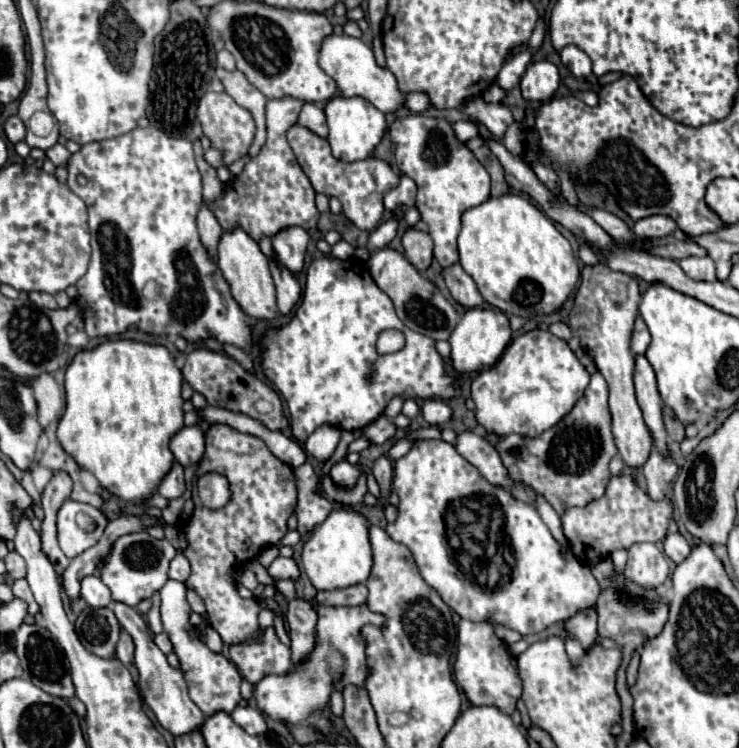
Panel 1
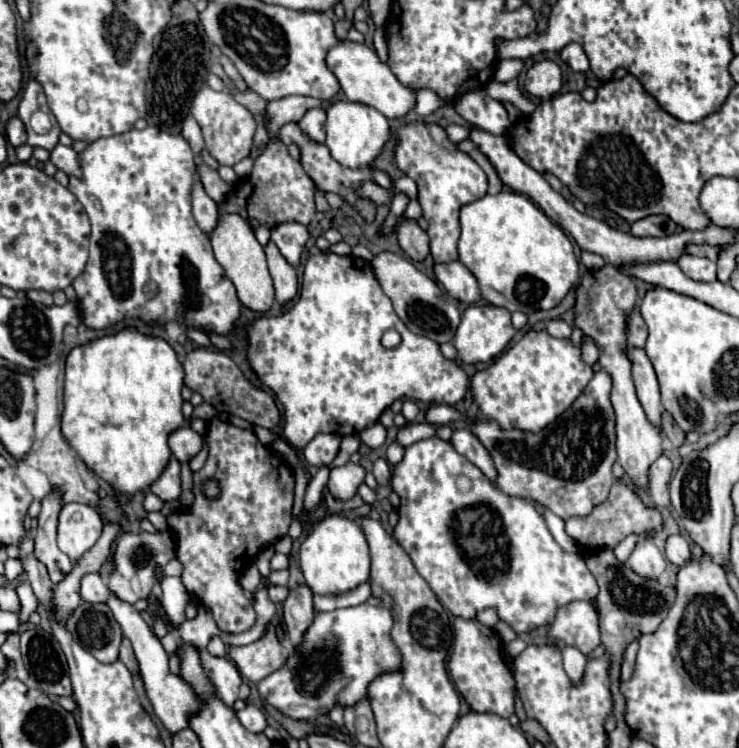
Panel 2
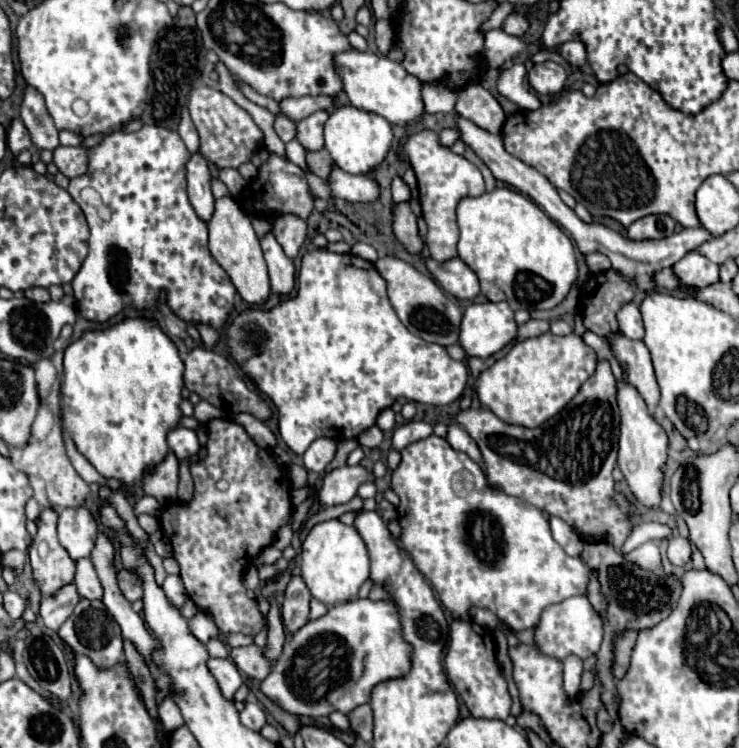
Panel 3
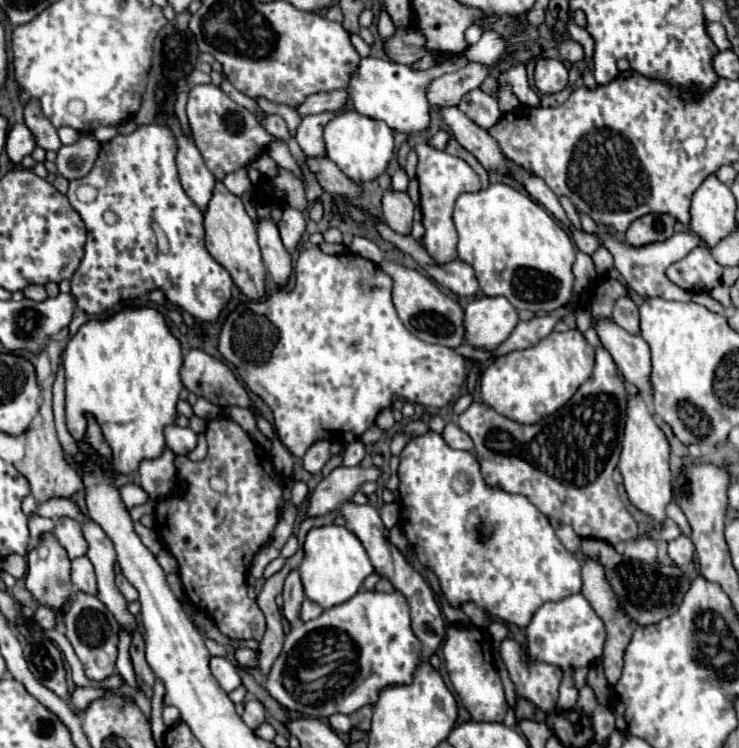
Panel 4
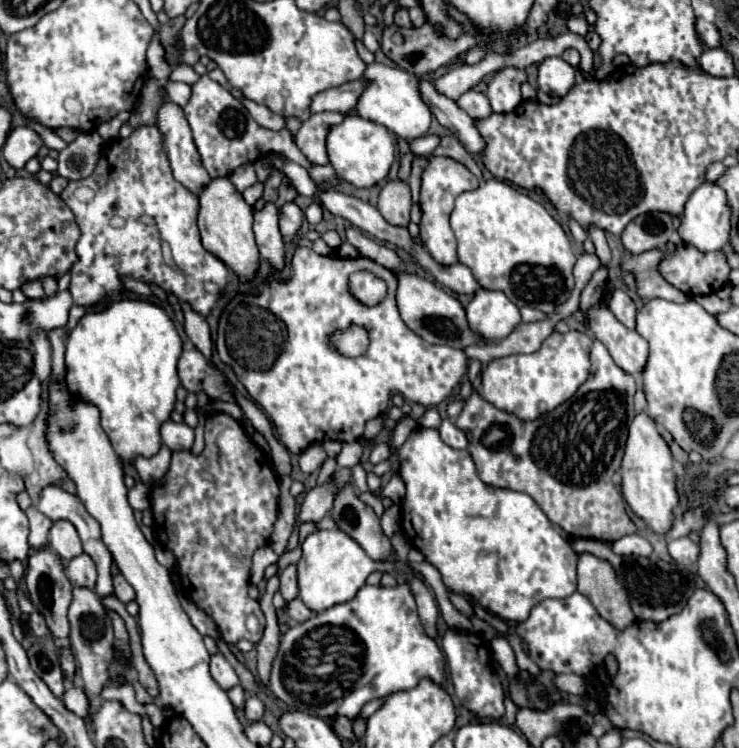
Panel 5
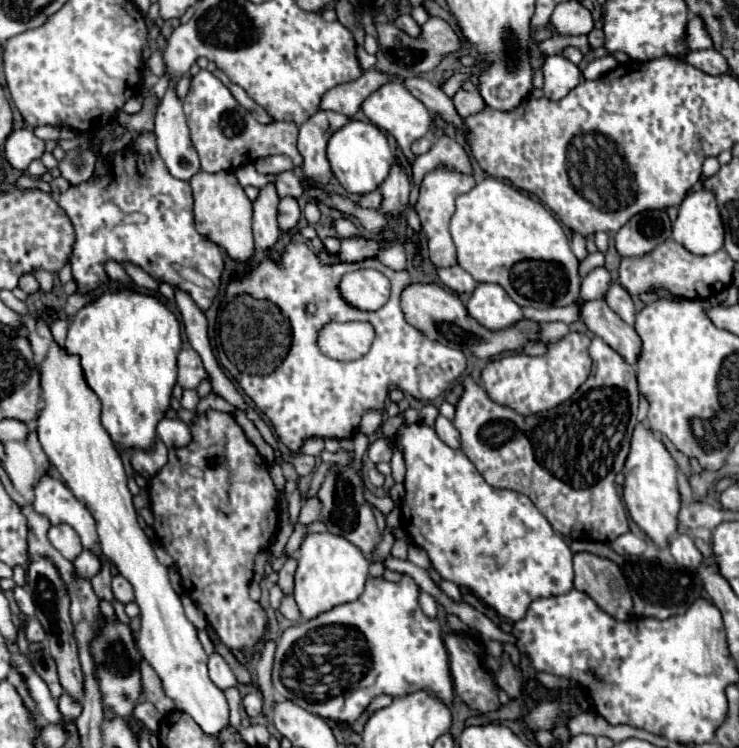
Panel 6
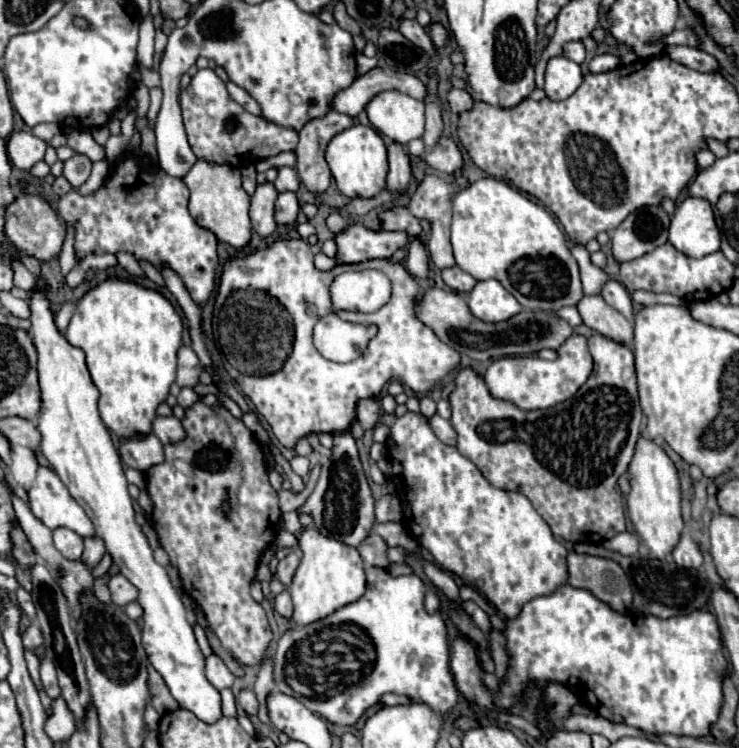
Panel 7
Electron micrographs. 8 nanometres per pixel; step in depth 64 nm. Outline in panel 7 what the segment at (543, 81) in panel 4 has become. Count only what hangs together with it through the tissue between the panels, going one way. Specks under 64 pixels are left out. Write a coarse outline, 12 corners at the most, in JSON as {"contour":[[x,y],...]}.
{"contour":[[564,56],[548,60],[544,92],[550,100],[572,96],[579,64]]}

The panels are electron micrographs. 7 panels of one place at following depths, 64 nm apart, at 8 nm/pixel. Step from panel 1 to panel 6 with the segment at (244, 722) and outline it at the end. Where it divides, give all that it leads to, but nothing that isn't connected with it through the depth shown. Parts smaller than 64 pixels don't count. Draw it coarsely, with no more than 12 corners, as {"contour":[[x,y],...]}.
{"contour":[[258,692],[244,696],[246,714],[258,716],[262,712],[262,698]]}

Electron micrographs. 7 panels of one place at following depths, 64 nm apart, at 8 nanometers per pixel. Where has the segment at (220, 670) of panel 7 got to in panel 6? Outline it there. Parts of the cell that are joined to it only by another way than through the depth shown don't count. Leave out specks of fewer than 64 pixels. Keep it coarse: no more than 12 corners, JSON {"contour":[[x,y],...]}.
{"contour":[[218,652],[210,656],[208,670],[220,690],[238,684],[230,666]]}

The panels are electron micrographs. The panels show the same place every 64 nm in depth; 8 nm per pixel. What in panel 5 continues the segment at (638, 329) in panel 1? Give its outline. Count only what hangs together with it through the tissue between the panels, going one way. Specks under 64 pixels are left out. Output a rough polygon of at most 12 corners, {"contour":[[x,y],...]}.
{"contour":[[614,290],[608,308],[626,328],[636,326],[636,306]]}

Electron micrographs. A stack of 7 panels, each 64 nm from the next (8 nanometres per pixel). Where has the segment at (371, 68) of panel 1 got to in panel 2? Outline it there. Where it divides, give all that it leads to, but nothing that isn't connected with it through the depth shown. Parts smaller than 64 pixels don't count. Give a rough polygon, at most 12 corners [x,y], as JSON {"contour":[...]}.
{"contour":[[340,40],[326,66],[352,102],[386,118],[414,108],[400,84],[366,44]]}

